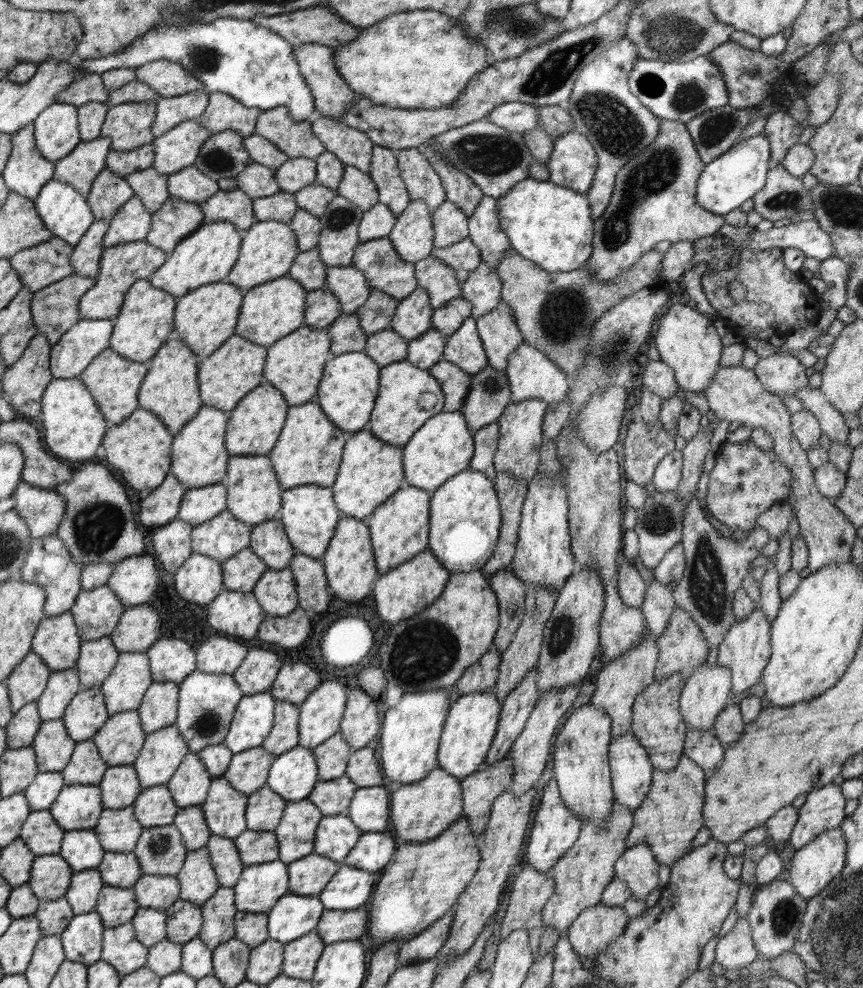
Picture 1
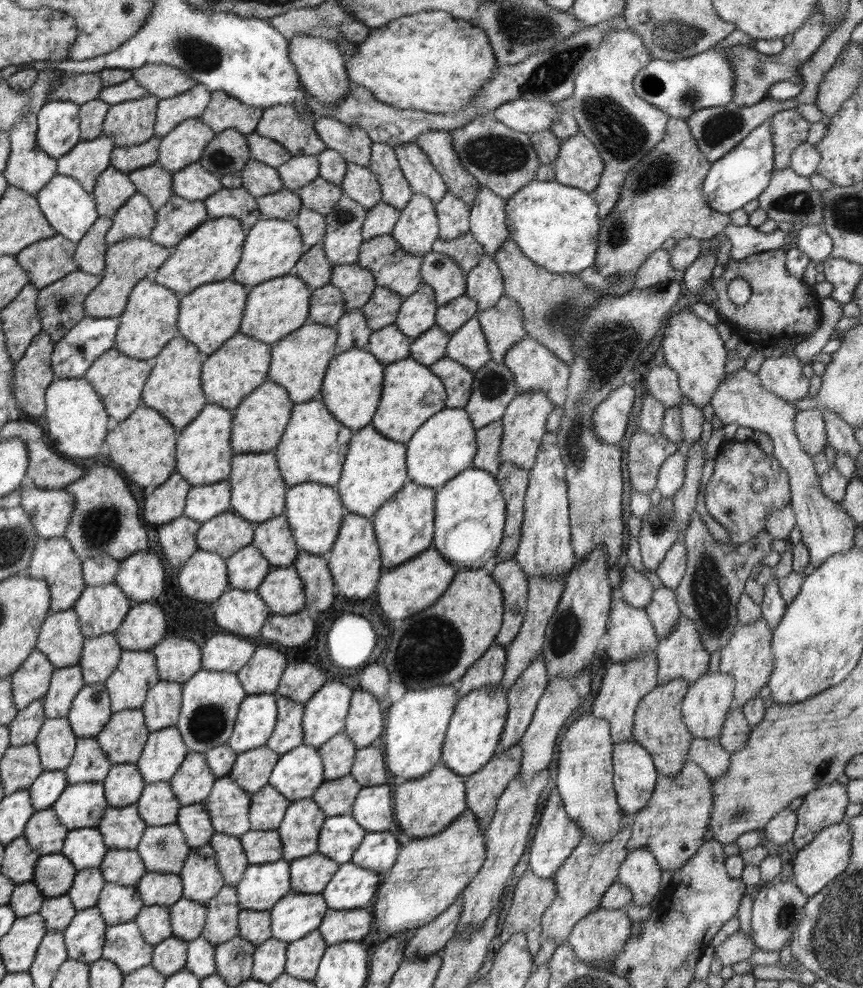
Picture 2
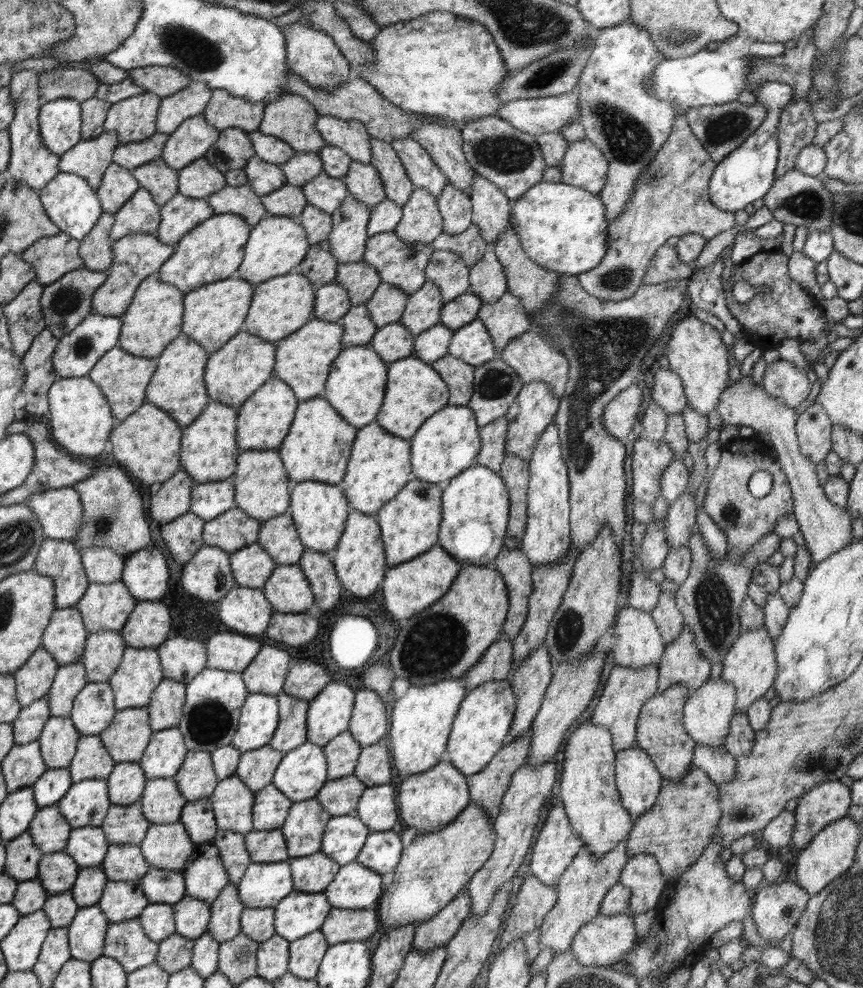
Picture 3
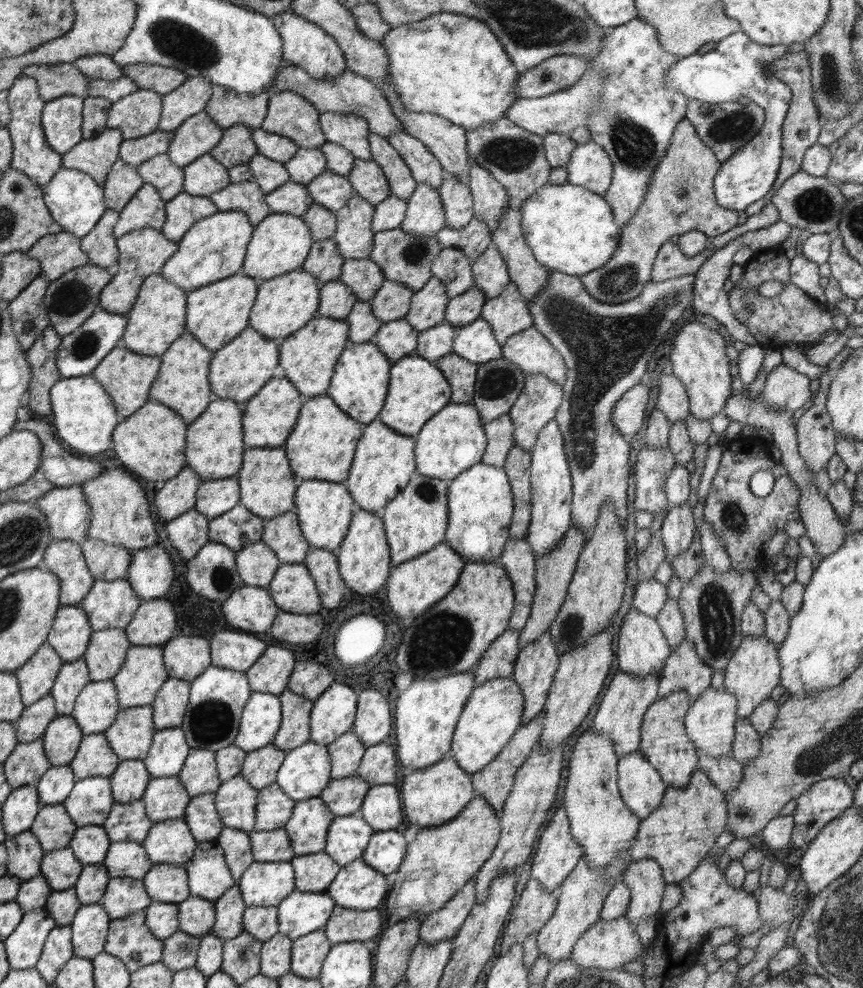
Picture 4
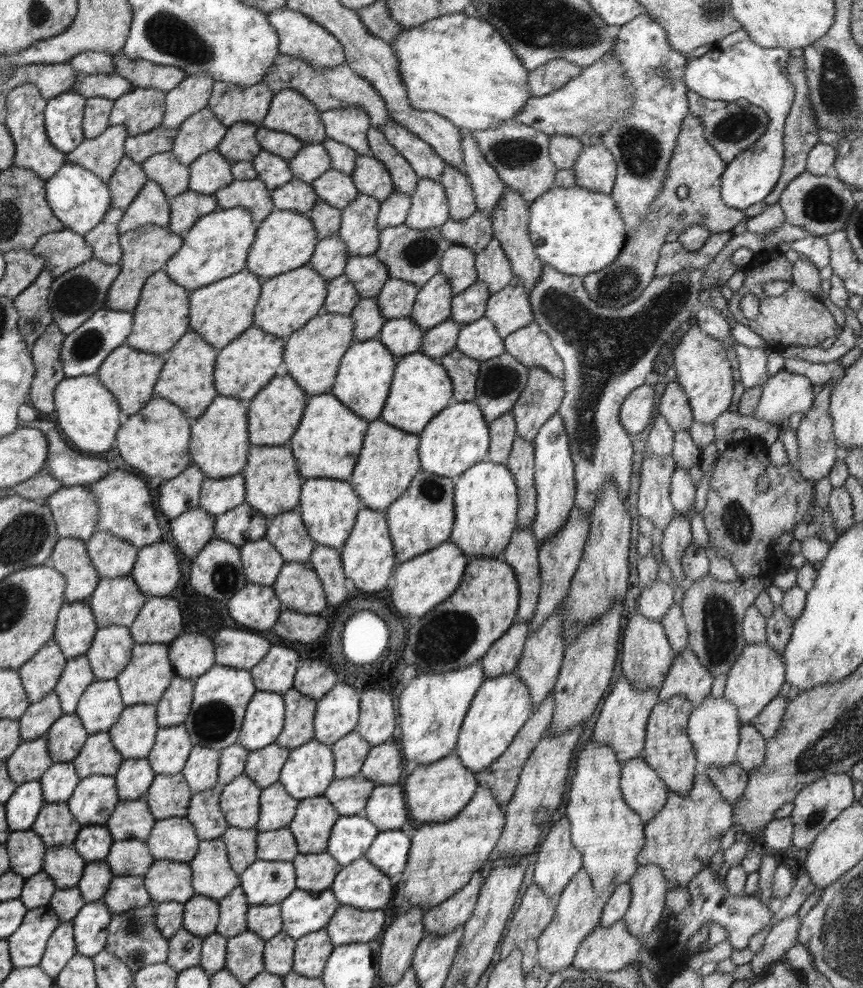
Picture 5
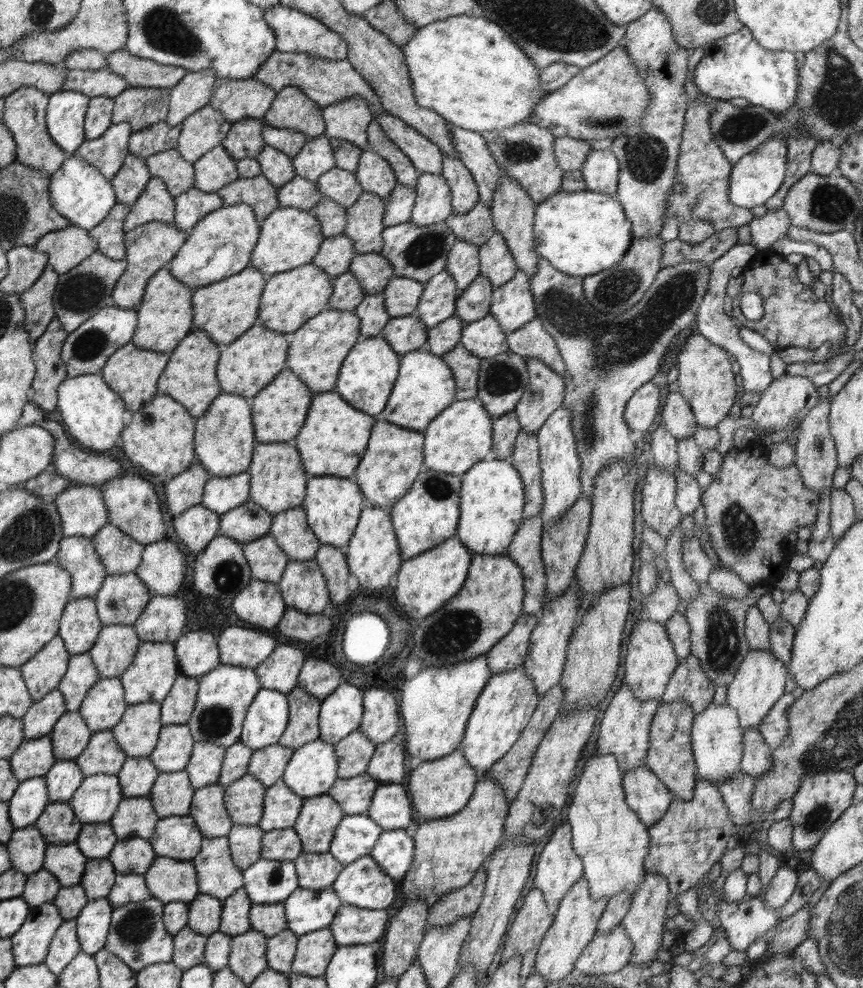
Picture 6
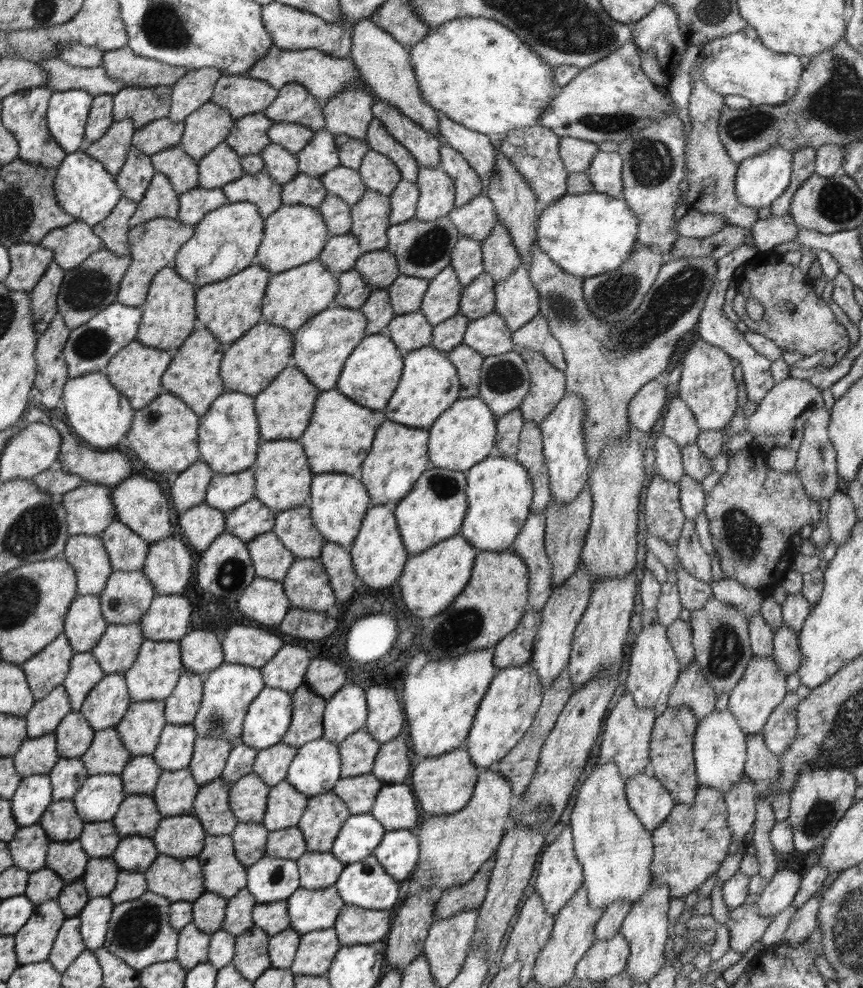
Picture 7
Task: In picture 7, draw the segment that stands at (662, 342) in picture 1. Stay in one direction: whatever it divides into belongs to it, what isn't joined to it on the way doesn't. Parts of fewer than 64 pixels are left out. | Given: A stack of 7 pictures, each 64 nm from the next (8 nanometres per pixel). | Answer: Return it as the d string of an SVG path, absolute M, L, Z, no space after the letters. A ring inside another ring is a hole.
M696 340L690 349L686 351L684 358L680 360L681 378L677 383L678 396L690 408L692 414L696 417L697 425L703 430L717 430L722 431L726 425L731 421L736 410L738 402L736 401L737 384L734 381L734 367L732 365L732 358L729 354L722 351L704 340Z

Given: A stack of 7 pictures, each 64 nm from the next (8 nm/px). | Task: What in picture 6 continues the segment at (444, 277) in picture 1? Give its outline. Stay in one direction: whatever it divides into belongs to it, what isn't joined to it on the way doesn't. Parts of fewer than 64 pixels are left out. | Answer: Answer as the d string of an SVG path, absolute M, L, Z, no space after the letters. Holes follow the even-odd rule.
M457 240L447 254L445 270L447 270L455 280L456 286L462 292L480 274L479 248L475 244L470 244L464 240Z

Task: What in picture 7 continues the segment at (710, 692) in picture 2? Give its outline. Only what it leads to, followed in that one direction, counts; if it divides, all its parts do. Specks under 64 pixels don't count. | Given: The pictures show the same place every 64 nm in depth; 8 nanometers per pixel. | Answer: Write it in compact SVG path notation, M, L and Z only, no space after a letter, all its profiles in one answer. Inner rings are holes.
M714 709L708 716L698 720L693 742L693 757L700 785L709 786L724 796L727 790L740 782L745 776L746 735L742 732L737 718L728 709Z

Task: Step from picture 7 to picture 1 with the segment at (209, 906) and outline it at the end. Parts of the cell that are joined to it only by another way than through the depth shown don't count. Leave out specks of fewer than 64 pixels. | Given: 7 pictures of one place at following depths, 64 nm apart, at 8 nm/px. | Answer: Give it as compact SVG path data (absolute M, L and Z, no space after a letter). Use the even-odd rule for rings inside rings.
M178 899L165 910L166 939L178 944L192 940L202 928L203 918L200 905Z

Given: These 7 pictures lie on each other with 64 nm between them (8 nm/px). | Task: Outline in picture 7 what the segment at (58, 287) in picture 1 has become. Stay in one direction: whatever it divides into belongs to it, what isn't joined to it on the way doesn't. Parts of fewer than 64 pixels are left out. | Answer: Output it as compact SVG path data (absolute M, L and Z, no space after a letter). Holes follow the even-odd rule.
M107 248L98 249L90 254L81 265L65 272L58 298L57 312L62 314L66 328L74 330L88 322L95 314L117 302L117 292L132 262L131 255L118 256Z

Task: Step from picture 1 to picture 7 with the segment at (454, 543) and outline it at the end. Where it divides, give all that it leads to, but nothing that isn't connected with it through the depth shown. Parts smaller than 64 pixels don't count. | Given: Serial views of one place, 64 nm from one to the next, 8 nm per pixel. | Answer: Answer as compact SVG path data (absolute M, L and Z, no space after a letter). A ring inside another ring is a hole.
M486 457L467 471L467 513L460 533L477 551L502 553L512 544L530 514L533 484L525 466L514 458Z

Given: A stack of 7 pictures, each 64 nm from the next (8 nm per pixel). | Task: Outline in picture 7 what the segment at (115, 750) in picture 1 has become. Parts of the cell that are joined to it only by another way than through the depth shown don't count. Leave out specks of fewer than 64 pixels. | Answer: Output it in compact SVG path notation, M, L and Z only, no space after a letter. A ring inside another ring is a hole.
M163 701L134 702L126 710L115 729L122 744L133 754L152 755L167 723Z

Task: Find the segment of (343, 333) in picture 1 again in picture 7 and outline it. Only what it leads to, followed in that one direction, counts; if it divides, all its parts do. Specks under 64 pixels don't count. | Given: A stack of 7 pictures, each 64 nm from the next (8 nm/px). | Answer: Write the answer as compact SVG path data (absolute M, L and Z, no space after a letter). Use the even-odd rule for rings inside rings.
M386 288L373 290L366 302L359 308L359 311L367 318L365 330L367 335L379 333L396 316L394 310L392 310Z

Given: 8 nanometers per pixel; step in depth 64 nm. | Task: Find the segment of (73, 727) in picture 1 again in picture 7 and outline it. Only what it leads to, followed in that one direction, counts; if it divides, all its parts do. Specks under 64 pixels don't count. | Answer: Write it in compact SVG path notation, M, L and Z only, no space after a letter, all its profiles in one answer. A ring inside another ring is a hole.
M105 674L80 709L89 725L98 731L115 727L131 704L123 675Z

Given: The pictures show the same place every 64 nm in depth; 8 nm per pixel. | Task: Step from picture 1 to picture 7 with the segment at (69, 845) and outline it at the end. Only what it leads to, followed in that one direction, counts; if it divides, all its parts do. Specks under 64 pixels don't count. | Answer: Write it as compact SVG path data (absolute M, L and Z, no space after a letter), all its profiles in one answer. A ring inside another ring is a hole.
M113 821L86 822L79 838L81 847L89 857L111 856L120 842Z

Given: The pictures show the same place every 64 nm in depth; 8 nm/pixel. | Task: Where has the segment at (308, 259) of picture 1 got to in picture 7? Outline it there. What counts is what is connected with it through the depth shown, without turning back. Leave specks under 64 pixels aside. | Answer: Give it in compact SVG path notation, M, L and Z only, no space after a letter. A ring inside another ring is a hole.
M347 233L329 237L317 261L335 274L349 271L362 256L358 239Z

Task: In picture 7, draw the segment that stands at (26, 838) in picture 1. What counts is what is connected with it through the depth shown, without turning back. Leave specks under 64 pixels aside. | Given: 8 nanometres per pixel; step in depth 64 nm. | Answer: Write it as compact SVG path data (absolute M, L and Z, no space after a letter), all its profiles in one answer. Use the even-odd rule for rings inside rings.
M73 800L52 801L49 807L42 813L39 826L42 827L50 841L64 842L79 839L84 828L84 822L78 816Z

